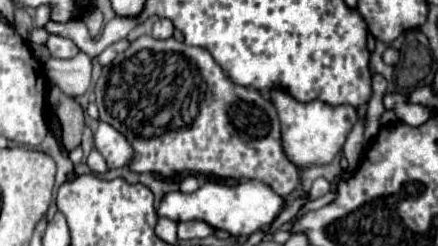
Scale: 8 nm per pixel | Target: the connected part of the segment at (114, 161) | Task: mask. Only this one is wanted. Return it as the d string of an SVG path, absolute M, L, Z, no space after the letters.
M106 122L98 124L98 130L94 134L94 146L106 158L110 168L126 166L132 158L132 146L128 144L128 140Z

